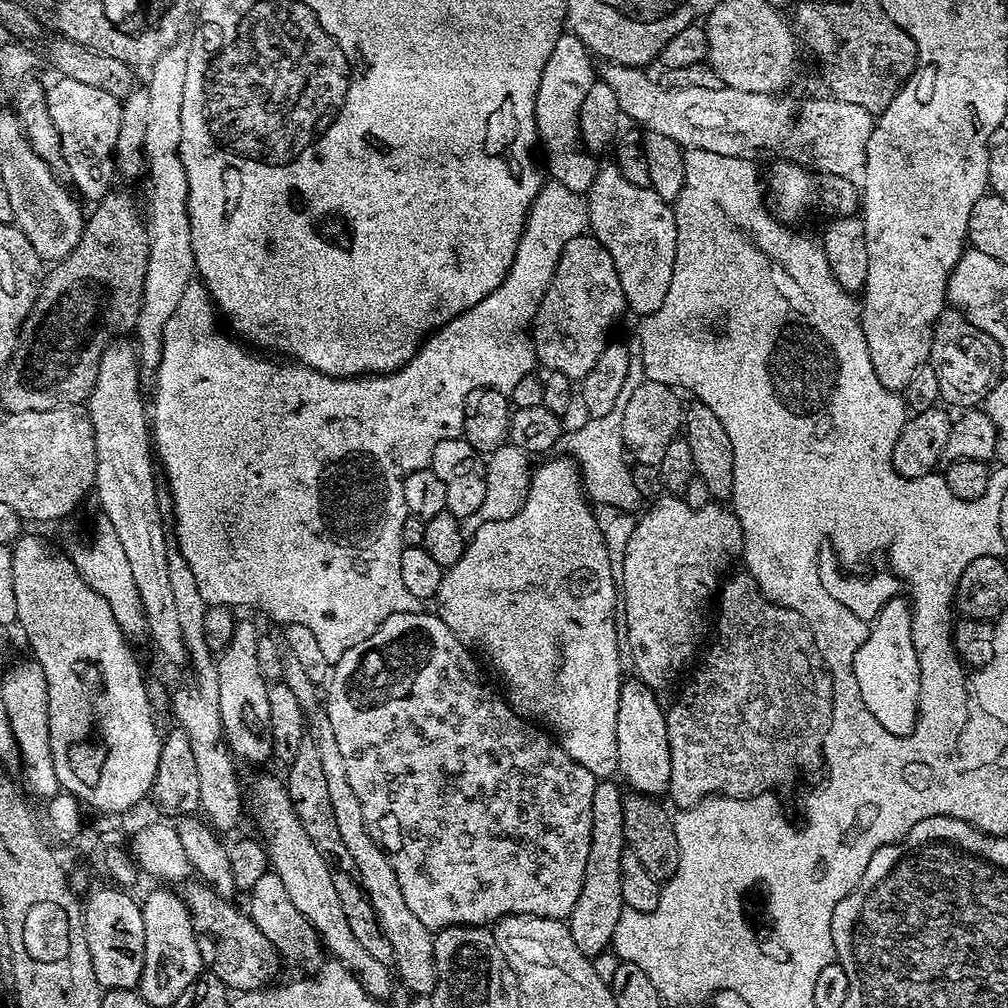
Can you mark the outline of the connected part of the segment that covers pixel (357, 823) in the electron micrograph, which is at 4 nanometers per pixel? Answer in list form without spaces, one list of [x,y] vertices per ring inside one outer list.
[[[285,655],[284,658],[282,683],[290,686],[290,694],[294,694],[294,698],[298,698],[298,706],[302,706],[307,727],[310,729],[311,743],[318,746],[318,754],[322,757],[322,771],[326,773],[326,787],[330,793],[330,806],[334,809],[334,822],[338,826],[338,834],[342,834],[342,843],[346,845],[346,851],[350,853],[350,858],[354,858],[355,875],[358,877],[360,885],[364,887],[364,893],[368,896],[368,900],[374,906],[374,914],[378,918],[378,922],[382,926],[386,938],[390,938],[390,946],[394,946],[395,975],[398,977],[399,983],[401,980],[412,991],[412,994],[431,997],[432,991],[436,989],[436,957],[432,955],[433,933],[426,926],[422,926],[422,922],[418,922],[418,918],[411,912],[410,906],[406,906],[406,898],[402,898],[402,886],[398,886],[398,874],[394,874],[394,866],[390,866],[388,855],[384,853],[383,848],[377,844],[374,837],[368,833],[366,818],[362,818],[362,805],[358,802],[358,797],[354,794],[354,790],[346,778],[346,765],[342,753],[338,750],[338,742],[334,739],[334,726],[330,726],[327,707],[322,703],[321,693],[320,696],[316,693],[319,692],[318,685],[310,682],[310,677],[304,672],[298,658],[289,655]]]

